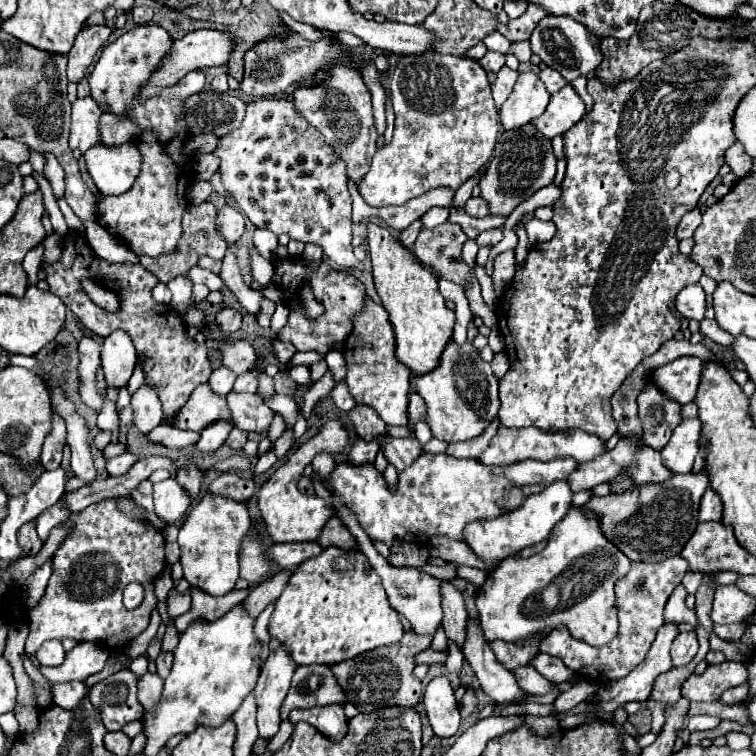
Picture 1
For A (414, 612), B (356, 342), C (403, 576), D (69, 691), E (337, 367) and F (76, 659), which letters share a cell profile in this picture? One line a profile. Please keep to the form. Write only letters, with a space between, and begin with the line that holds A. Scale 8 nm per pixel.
A C
B
D
E
F

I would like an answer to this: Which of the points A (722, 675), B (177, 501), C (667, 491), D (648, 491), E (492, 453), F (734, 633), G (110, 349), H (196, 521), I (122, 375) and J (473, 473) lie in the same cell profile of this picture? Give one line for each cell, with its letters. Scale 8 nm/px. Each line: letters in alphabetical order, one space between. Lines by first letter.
A
B
C D
E
F
G I
H
J

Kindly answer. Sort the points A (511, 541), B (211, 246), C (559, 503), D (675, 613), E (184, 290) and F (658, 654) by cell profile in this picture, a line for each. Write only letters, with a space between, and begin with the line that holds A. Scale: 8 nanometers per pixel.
A C
B
D
E
F

